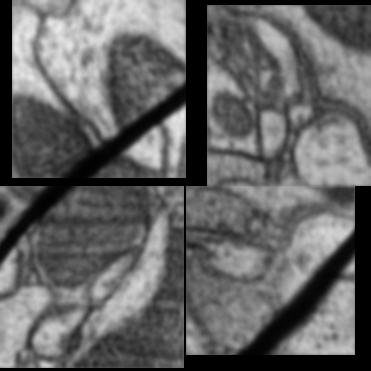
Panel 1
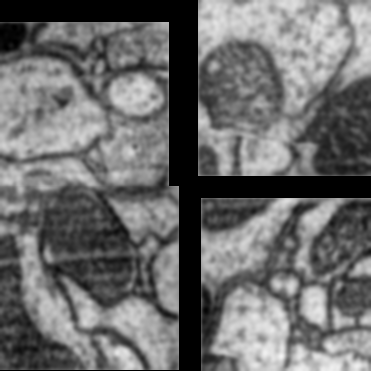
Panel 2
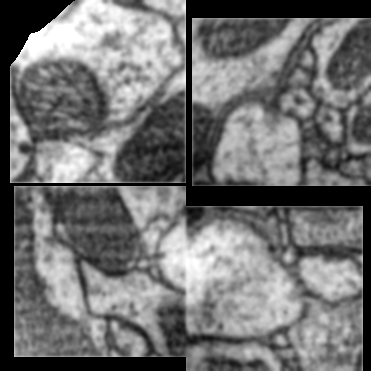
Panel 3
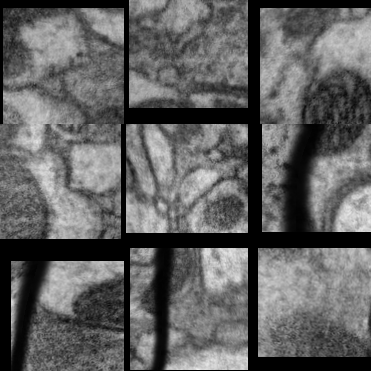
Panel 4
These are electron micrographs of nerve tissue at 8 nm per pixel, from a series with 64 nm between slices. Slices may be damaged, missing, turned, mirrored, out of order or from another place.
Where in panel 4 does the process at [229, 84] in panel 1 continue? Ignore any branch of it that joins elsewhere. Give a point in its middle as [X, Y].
[225, 214]

